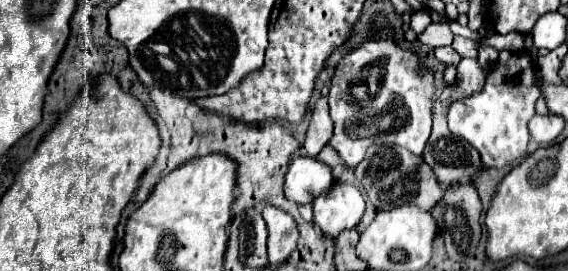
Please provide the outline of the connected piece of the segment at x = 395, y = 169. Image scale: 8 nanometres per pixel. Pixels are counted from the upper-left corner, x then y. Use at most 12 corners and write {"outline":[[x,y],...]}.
{"outline":[[375,143],[355,175],[379,211],[431,211],[443,189],[399,145]]}

